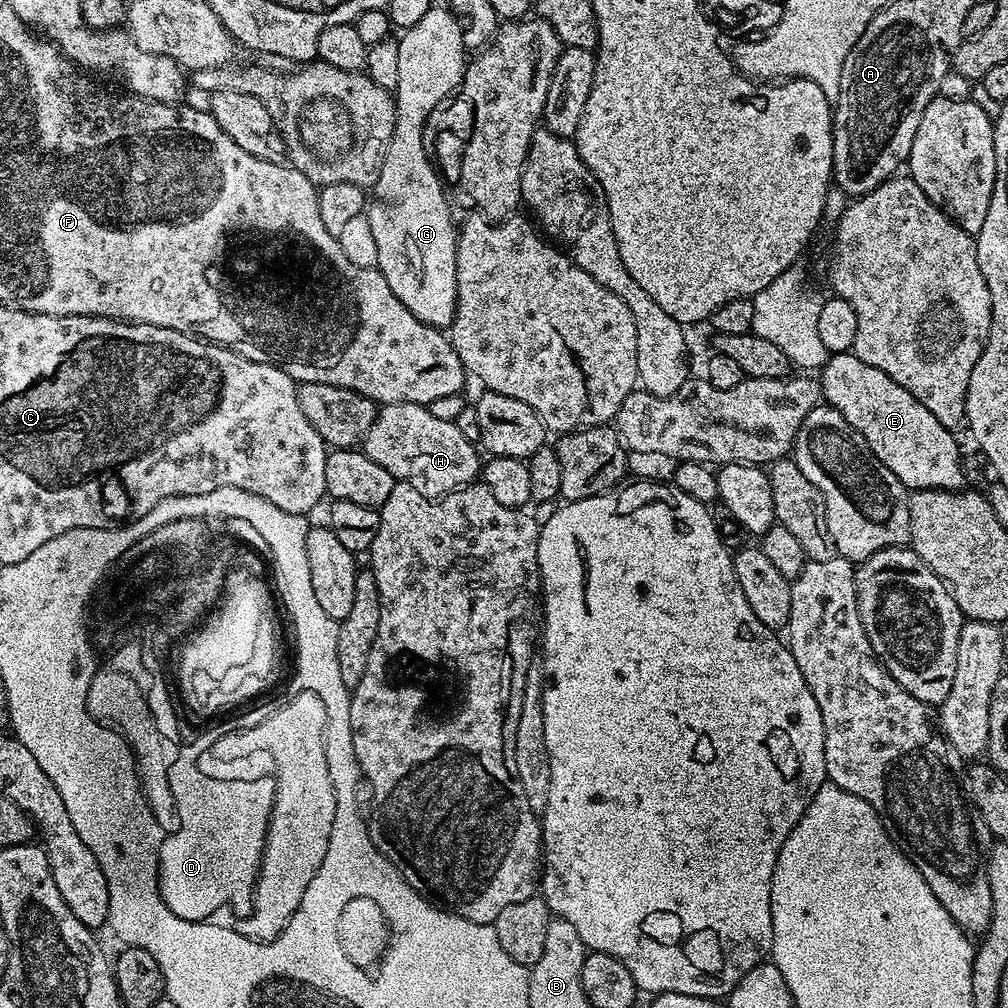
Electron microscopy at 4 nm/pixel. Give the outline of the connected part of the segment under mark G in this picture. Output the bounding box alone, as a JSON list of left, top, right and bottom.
[366,6,466,330]

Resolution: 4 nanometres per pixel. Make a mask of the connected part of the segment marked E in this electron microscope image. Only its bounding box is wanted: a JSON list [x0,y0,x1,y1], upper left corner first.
[818,351,965,490]

